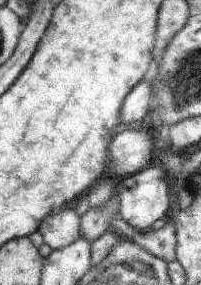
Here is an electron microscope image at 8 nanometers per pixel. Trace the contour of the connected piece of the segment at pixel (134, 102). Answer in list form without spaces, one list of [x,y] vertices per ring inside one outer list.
[[[146,77],[126,95],[121,106],[121,124],[128,125],[130,130],[140,130],[139,124],[143,123],[148,115],[151,96],[151,79]]]

